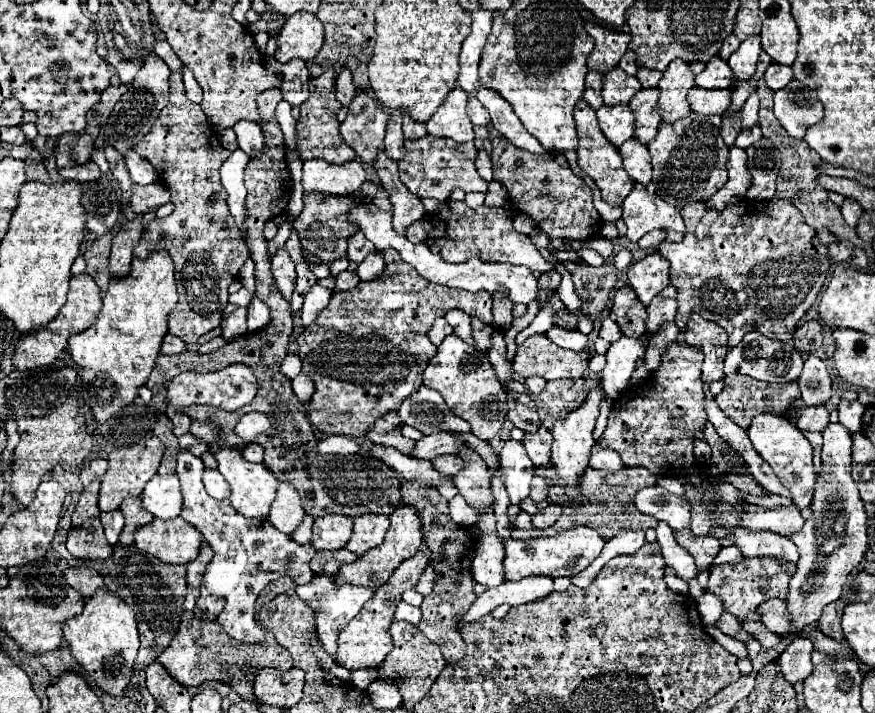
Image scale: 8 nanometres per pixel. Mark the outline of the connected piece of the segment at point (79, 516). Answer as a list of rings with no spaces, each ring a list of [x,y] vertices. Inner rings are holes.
[[[93,480],[89,486],[85,486],[85,490],[81,492],[81,498],[75,506],[75,512],[71,516],[73,526],[83,524],[83,520],[97,516],[99,514],[99,506],[97,506],[97,496],[99,496],[99,480]]]

